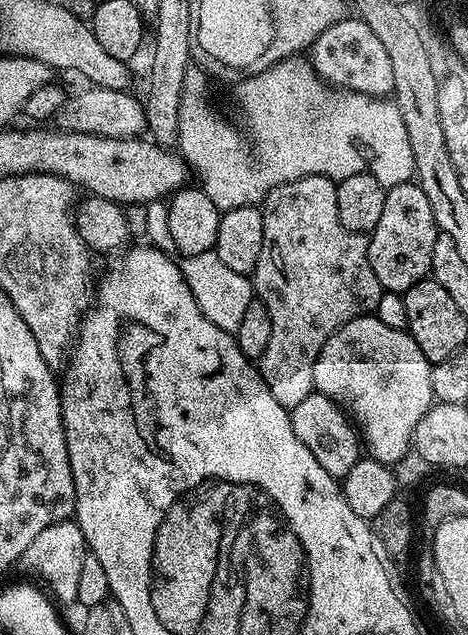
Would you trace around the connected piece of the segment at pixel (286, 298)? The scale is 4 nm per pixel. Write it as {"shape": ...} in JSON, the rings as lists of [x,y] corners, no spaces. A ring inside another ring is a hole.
{"shape":[[[312,175],[311,177],[299,177],[299,181],[287,181],[283,185],[273,187],[264,199],[261,216],[263,217],[263,253],[259,253],[259,265],[255,265],[251,278],[256,298],[265,303],[267,313],[271,313],[271,341],[267,345],[267,353],[263,353],[263,357],[259,360],[259,370],[261,380],[265,382],[267,389],[271,389],[271,397],[275,397],[275,401],[279,401],[279,405],[292,409],[295,405],[299,405],[299,401],[303,401],[303,397],[314,394],[315,361],[325,342],[347,321],[357,318],[358,315],[376,312],[383,289],[379,285],[379,277],[375,277],[375,269],[371,269],[368,238],[360,231],[347,230],[339,221],[337,183],[334,180]]]}

